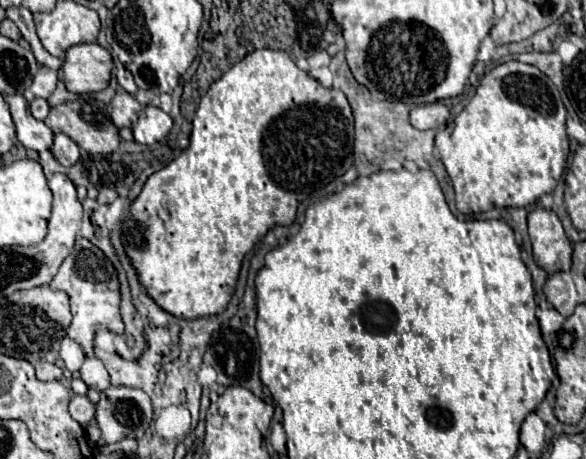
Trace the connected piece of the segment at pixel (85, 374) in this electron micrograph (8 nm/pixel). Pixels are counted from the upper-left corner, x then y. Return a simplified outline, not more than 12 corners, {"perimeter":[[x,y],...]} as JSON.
{"perimeter":[[88,356],[80,378],[88,388],[104,392],[110,376],[96,356]]}

